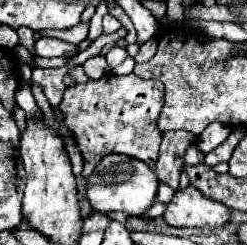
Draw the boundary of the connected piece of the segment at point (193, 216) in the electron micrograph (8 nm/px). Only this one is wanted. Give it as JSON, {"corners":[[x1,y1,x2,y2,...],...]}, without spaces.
{"corners":[[193,185,177,189,171,203,165,209,165,221,169,225,189,225,189,227,221,227,229,221,229,207,219,201,205,197]]}

